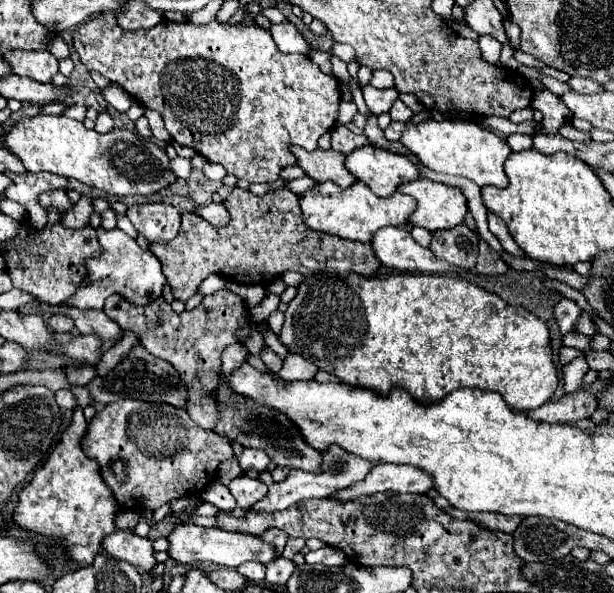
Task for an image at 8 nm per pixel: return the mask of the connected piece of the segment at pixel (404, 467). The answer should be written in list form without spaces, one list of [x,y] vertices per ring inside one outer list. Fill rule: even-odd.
[[[378,464],[370,470],[362,484],[354,484],[354,488],[346,488],[338,492],[334,498],[346,502],[358,496],[368,496],[374,492],[428,492],[434,488],[434,476],[424,472],[422,468],[410,464]]]

